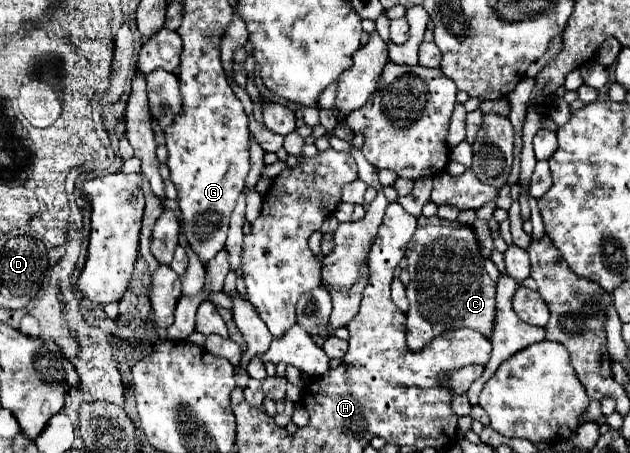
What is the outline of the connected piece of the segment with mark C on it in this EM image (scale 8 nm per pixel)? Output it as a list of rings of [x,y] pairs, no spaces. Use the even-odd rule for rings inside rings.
[[[418,217],[414,239],[406,247],[410,283],[406,285],[410,309],[406,313],[406,343],[410,351],[420,351],[430,339],[448,329],[470,327],[484,337],[492,335],[496,319],[496,283],[484,269],[474,231],[440,217]]]

